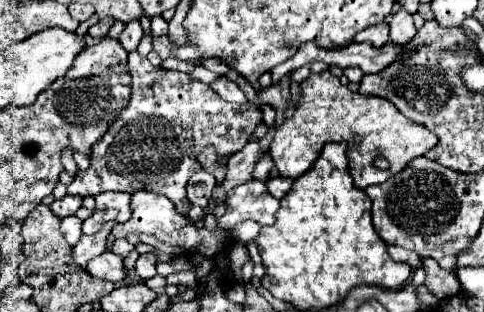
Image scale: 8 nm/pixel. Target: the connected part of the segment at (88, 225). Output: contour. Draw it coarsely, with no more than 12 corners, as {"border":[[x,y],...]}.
{"border":[[93,210],[83,234],[95,234],[107,220],[107,210]]}

